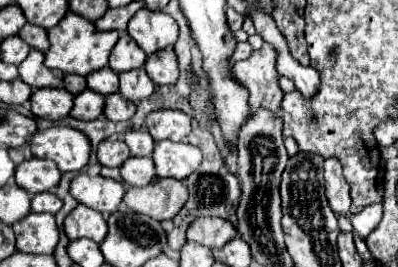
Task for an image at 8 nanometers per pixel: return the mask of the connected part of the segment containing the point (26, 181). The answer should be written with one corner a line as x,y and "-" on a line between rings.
30,158
16,166
16,184
30,194
48,192
60,182
60,170
50,160

